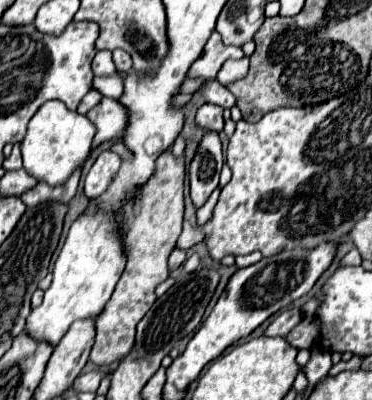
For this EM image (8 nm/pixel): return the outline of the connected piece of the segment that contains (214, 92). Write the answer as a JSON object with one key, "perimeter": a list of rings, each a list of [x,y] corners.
{"perimeter":[[[216,80],[206,82],[206,84],[200,88],[200,92],[204,94],[206,102],[218,104],[218,106],[222,106],[222,108],[226,108],[226,110],[230,110],[230,108],[236,104],[236,102],[234,102],[232,92],[228,92],[228,88],[226,88],[226,86],[222,86],[222,84],[220,84],[220,82],[216,82]]]}

